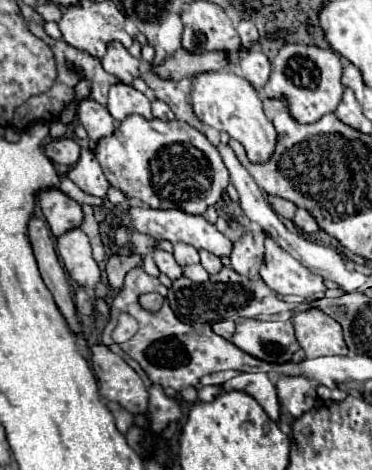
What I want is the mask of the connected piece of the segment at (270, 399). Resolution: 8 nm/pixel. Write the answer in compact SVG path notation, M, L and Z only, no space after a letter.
M238 374L236 378L228 380L222 384L222 392L230 390L240 390L252 396L264 410L266 414L274 420L280 422L280 406L278 406L278 396L276 396L276 386L270 382L266 374Z

